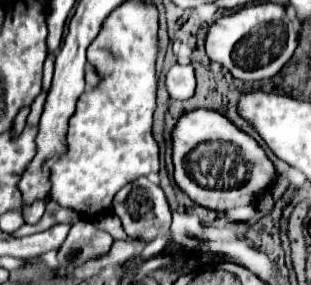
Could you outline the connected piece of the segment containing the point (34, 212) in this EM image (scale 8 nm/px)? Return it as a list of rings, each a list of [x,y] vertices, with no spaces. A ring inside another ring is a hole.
[[[34,202],[24,210],[24,220],[26,224],[38,224],[42,214],[44,214],[44,202]]]

